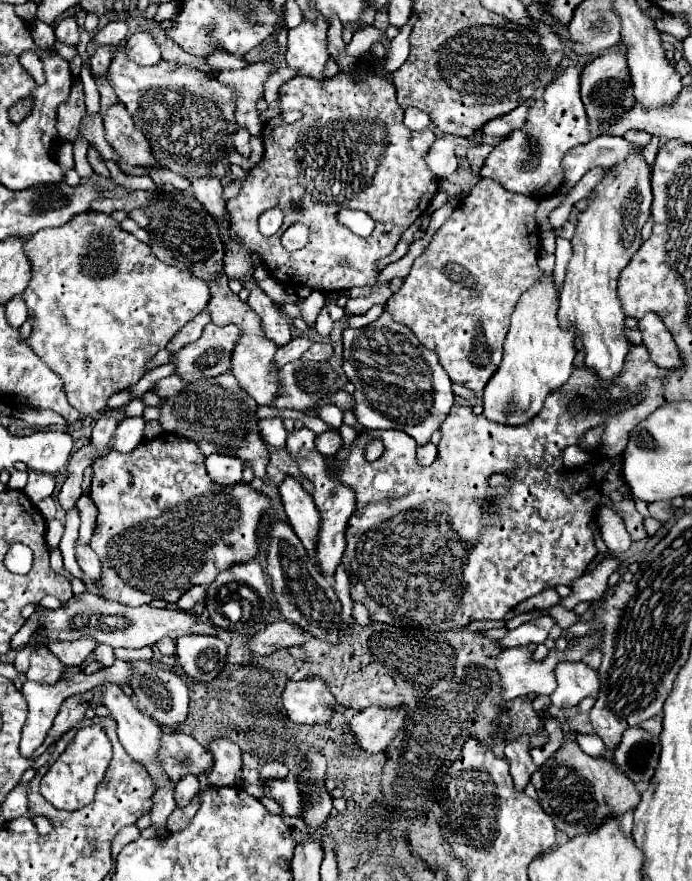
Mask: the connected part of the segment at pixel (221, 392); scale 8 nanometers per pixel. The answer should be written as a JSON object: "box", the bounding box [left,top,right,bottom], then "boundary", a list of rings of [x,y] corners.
{"box":[159,372,269,482],"boundary":[[[225,372],[219,378],[203,378],[187,384],[187,388],[175,396],[165,398],[159,410],[159,426],[163,432],[193,440],[205,458],[215,452],[235,456],[243,460],[245,466],[253,468],[255,478],[261,478],[263,482],[269,480],[265,470],[269,464],[269,452],[257,426],[257,402],[247,392],[243,392],[231,372]]]}

